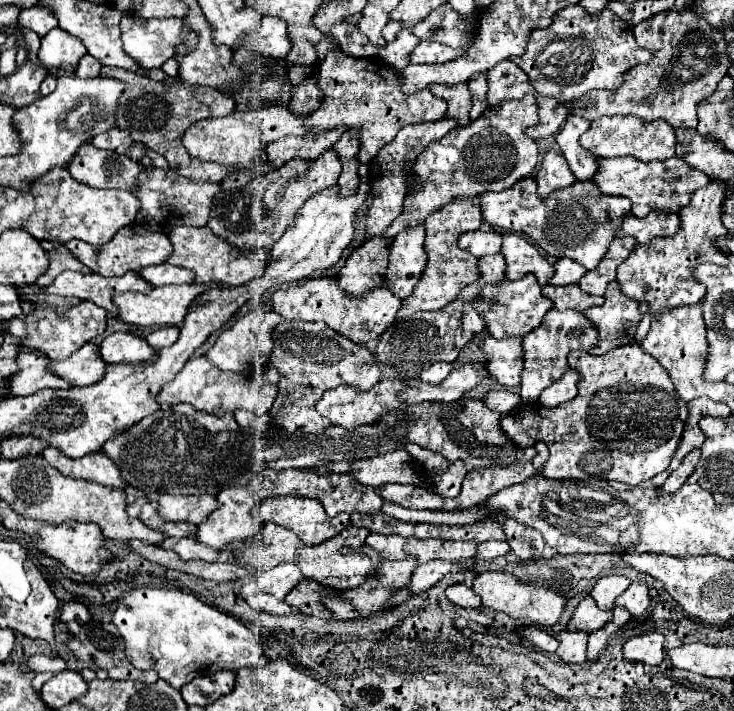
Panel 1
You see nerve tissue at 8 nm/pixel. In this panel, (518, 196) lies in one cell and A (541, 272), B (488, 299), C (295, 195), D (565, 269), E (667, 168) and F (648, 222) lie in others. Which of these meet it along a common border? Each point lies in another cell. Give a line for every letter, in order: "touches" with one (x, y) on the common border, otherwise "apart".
A: touches (518, 234)
B: apart
C: apart
D: touches (575, 262)
E: touches (612, 194)
F: touches (621, 222)

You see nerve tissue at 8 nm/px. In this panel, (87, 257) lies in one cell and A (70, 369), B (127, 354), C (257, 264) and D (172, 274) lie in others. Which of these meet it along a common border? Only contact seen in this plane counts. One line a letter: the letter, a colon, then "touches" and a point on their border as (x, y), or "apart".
A: apart
B: apart
C: touches (171, 246)
D: touches (149, 265)

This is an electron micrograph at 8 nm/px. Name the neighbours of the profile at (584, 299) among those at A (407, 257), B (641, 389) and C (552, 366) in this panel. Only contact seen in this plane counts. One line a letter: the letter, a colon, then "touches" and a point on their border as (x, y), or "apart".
A: apart
B: apart
C: touches (567, 310)

